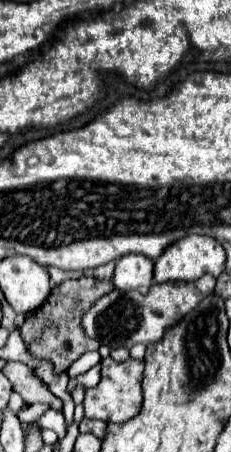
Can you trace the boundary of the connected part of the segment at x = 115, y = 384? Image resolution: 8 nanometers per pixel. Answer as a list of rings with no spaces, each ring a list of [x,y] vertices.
[[[113,358],[101,360],[101,382],[85,392],[85,400],[83,400],[85,416],[103,422],[117,422],[117,424],[131,420],[141,412],[141,404],[143,404],[141,380],[143,380],[143,362],[137,362],[133,358],[121,364],[117,364]]]

